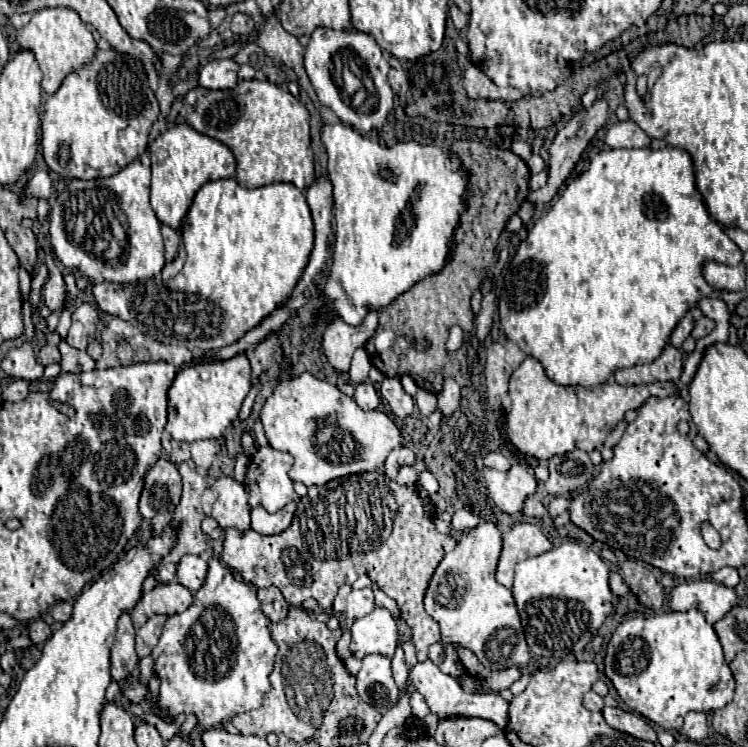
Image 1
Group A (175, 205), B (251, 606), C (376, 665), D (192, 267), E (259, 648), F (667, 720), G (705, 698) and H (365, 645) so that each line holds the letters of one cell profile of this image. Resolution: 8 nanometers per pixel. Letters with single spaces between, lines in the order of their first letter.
A
B E
C
D
F G
H

